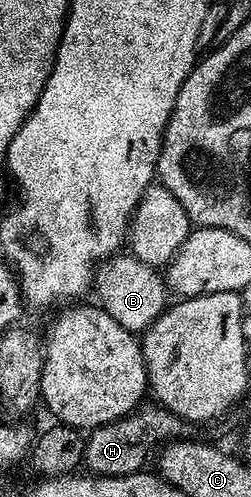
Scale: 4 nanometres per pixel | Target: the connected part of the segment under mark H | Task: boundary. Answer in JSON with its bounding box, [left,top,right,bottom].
[84,402,188,476]

